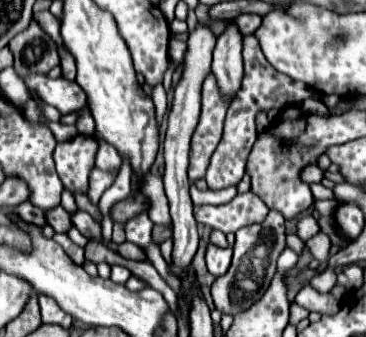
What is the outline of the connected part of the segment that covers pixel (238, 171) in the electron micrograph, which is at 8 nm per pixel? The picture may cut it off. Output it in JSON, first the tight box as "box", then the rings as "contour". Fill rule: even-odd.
{"box":[206,35,314,189],"contour":[[[254,35],[244,37],[242,57],[244,57],[244,81],[242,81],[240,91],[236,93],[236,99],[230,103],[222,141],[214,151],[208,173],[206,173],[206,183],[210,189],[224,189],[224,187],[236,185],[244,177],[250,149],[254,147],[254,141],[258,139],[258,131],[256,131],[256,115],[258,113],[270,111],[270,109],[294,107],[306,99],[312,99],[312,95],[314,95],[314,91],[308,85],[304,85],[302,81],[294,81],[288,75],[278,73],[266,61],[266,57],[258,45],[258,39]]]}

